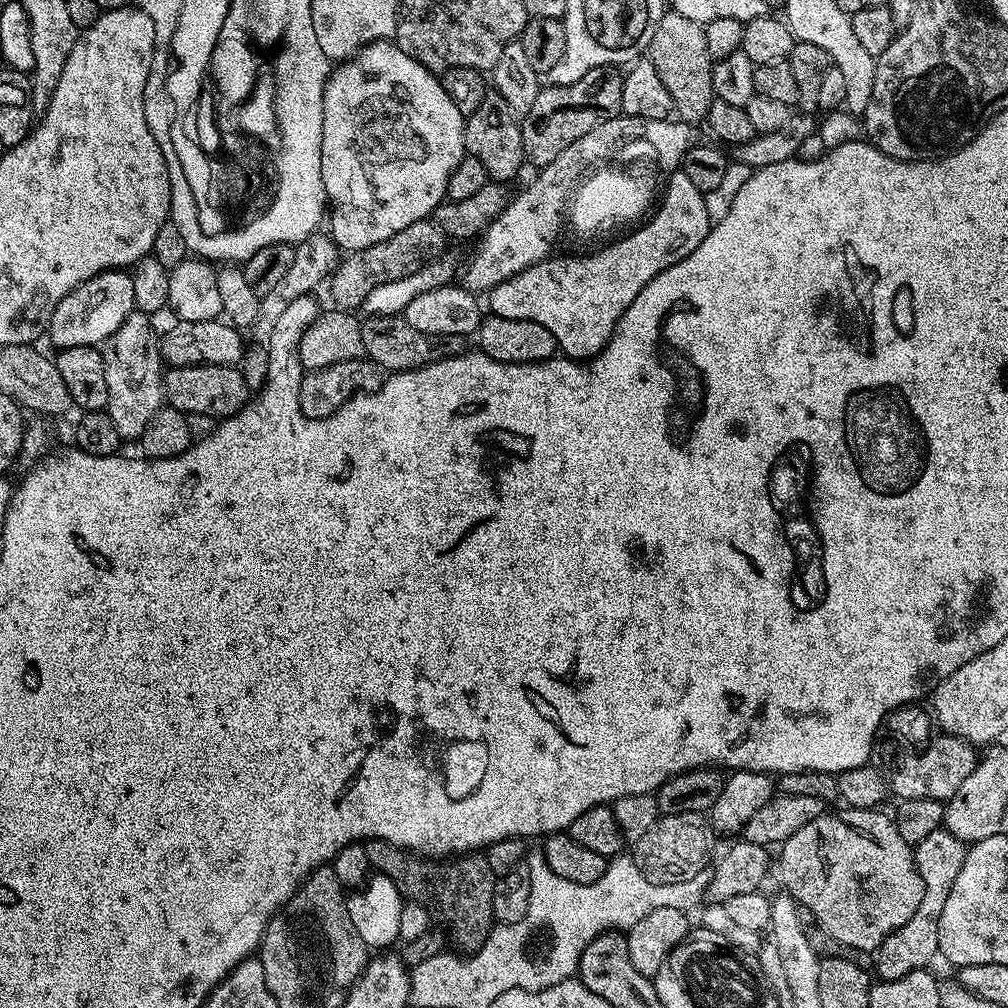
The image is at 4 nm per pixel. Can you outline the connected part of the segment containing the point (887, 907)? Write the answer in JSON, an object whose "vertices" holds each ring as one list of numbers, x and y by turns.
{"vertices":[[844,806,841,809,841,812,836,812,833,816,825,814,814,818,814,822,806,822,806,826,802,826,802,830,798,830,798,834,794,834,789,840,785,840,783,844,779,845,780,880,784,883,783,891,791,896,800,908,810,910,812,920,823,932,830,934,830,938,834,938,837,942,843,944,845,949,872,954,880,949,882,942,886,942,886,938,890,938,890,934,894,934,894,930,906,926,906,922,910,922,910,918,914,918,918,906,922,903,924,883,916,869,913,845,902,840,901,835,898,834,896,821,889,813,887,816,884,810,874,808,849,808]]}

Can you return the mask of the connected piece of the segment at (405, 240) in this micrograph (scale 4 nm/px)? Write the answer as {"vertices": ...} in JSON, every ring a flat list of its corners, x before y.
{"vertices":[[435,219,414,222,414,226,406,226,406,230,398,230,394,238,386,238,386,242,378,242,378,246,370,246,361,252,345,255,337,263,336,270,330,277,332,296,340,303,337,305,341,309,359,309,366,302,366,294,370,294,370,290,375,290,386,282,394,282,397,278,406,278,432,260,437,260,446,251,444,243,446,243,444,231,437,226]]}

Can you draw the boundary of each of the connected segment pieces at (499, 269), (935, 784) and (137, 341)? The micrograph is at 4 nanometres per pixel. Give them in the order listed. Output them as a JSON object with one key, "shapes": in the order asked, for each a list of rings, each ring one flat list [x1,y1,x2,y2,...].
{"shapes":[[[618,115,612,116,608,120,603,120,598,126,594,126,594,130,590,130,590,134,582,134,582,138,578,138,578,142,570,142,570,146,566,146,566,150,562,150,562,154,558,154,558,158,554,158,554,162,550,162,545,168,539,169,535,174,536,181,529,186,525,192,520,192,511,197,508,205,502,210,502,214,498,214,498,218,489,225,482,233,479,239,480,245,476,248,476,253,472,257,467,257,466,263,462,268,463,287,473,294,487,294,492,291,494,286,498,286,502,282,506,282,510,278,514,278,522,270,526,270,535,264,541,264,543,260,549,259,553,254,559,253,561,250,568,250,571,244,592,244,595,240,609,239,608,231,611,228,620,228,623,224,631,222,635,216,640,216,648,208,648,203,652,200,652,195,656,191,661,191,662,185,667,181,673,172,677,171,683,165,684,155,691,150,697,143,698,137,695,136,693,125,687,122,675,122,672,124,671,119,651,120,650,118,638,118,637,116]],[[937,735,931,743,919,750,896,749,892,748,891,743,893,744,891,739,884,738,873,744,870,763,883,774,891,795,900,800,934,799,947,802,958,793,962,782,966,781,977,766,977,749,969,740,957,736]],[[131,311,126,322,110,334,108,340,103,341,104,365,106,366,106,386,108,387,107,413,118,430,121,441,139,441,146,422,154,418,154,414,162,407,162,401,156,396,156,388,162,383,162,361,158,355,158,332,152,329,149,313]]]}

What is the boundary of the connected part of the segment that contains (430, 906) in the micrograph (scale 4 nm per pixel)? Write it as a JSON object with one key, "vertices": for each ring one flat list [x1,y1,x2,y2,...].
{"vertices":[[366,840,363,846,369,869,390,878,405,901,423,904,439,923,441,920,451,943,453,940,460,947,457,949,471,954,484,945,494,927,494,886,498,879,490,870,487,855,460,854,437,862,414,852,406,852,385,840]]}

